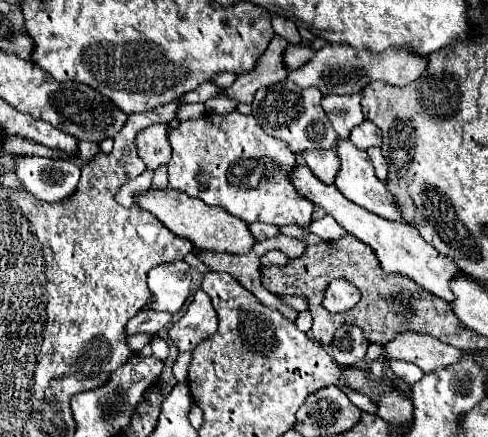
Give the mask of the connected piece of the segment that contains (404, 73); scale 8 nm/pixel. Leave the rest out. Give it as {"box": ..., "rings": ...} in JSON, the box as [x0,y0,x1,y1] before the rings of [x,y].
{"box":[288,44,428,94],"rings":[[[326,44],[314,54],[312,60],[290,72],[288,80],[296,82],[302,88],[316,86],[324,94],[356,94],[376,80],[392,86],[410,84],[412,80],[420,78],[426,68],[428,58],[420,58],[420,54],[408,54],[408,50],[384,50],[384,54],[368,54],[368,50],[352,50],[352,46],[344,44]]]}

